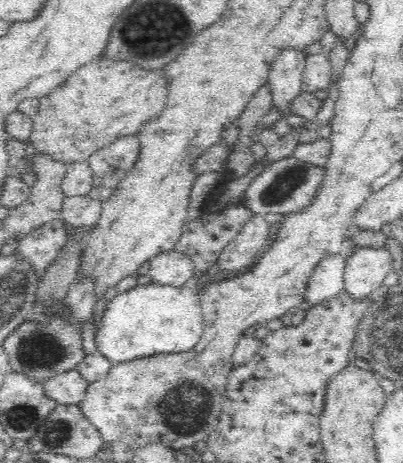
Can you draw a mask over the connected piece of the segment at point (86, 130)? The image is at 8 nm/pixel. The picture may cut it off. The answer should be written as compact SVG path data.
M99 58L91 64L85 64L81 70L76 70L71 73L57 90L53 90L53 94L41 98L41 112L33 116L33 130L30 136L30 143L34 146L36 151L50 154L55 160L61 160L65 163L77 162L88 160L88 158L97 150L101 150L104 146L109 146L112 142L119 140L129 135L135 135L139 132L141 124L145 124L147 120L155 118L166 106L167 102L167 86L169 86L169 78L161 72L161 70L145 70L137 64L131 64L131 62L125 62L125 60L107 60L107 58Z

